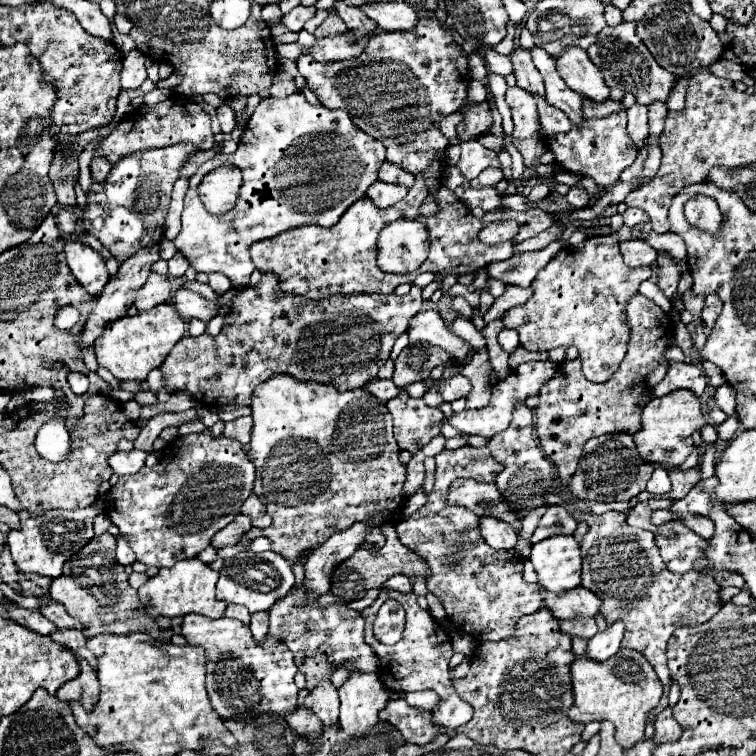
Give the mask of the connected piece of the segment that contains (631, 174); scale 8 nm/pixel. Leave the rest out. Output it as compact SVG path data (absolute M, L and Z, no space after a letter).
M646 146L640 150L640 154L638 154L638 158L636 158L636 162L630 166L630 168L626 168L624 172L622 172L622 176L620 176L620 180L624 180L624 182L630 182L630 180L634 180L634 178L638 178L638 174L640 174L640 170L644 168L644 160L646 160L646 156L648 156L648 150L646 150Z

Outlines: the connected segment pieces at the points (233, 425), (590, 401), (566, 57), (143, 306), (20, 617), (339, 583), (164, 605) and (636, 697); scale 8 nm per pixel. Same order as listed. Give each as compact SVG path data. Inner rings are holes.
M242 416L242 418L236 418L232 422L226 422L224 436L234 438L240 444L248 444L250 434L252 434L252 418L250 416Z
M636 294L628 302L626 316L632 326L630 350L612 380L604 384L588 382L582 374L580 358L574 358L562 360L556 366L556 374L540 388L540 402L536 408L536 430L540 446L546 452L546 456L554 462L564 486L568 486L570 478L574 476L578 468L578 458L582 454L582 446L588 438L616 432L634 434L640 430L642 396L650 398L656 384L666 376L670 368L670 362L666 360L666 348L674 338L672 316L642 294Z
M566 48L564 54L556 58L556 66L570 90L594 102L610 98L610 88L606 86L602 72L590 62L582 48Z
M150 274L148 282L144 284L144 288L138 290L136 302L134 306L138 310L150 310L156 304L164 304L172 298L172 288L170 288L170 278L168 276L160 276L160 274Z
M4 602L4 608L6 612L10 614L10 618L18 624L22 624L24 628L30 628L32 632L36 634L42 634L42 636L50 636L52 632L56 632L58 628L46 620L40 612L32 612L32 610L26 610L26 608L20 608L18 604L14 602Z
M384 524L382 528L384 536L386 536L386 546L372 554L368 548L360 546L352 558L348 558L346 562L342 562L336 570L334 570L334 576L332 576L332 594L340 600L340 602L352 602L352 600L360 600L364 598L364 590L370 590L370 588L382 588L384 582L390 578L390 576L396 576L396 574L404 574L408 578L416 578L416 576L424 576L428 578L428 564L410 548L406 548L398 536L396 536L396 530L392 524Z
M198 558L192 560L180 560L172 568L162 568L156 576L152 576L140 590L140 602L144 604L150 618L158 616L186 616L186 614L202 614L208 618L222 618L226 610L226 602L218 602L214 596L218 582L218 572L210 570L208 564L200 562Z
M620 650L608 662L600 664L578 656L572 664L572 684L574 684L574 706L570 708L570 720L588 724L592 720L610 720L616 728L616 742L628 750L632 744L644 740L646 716L658 706L662 696L662 684L648 664L648 660L634 650Z

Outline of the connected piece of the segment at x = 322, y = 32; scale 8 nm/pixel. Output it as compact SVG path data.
M330 12L328 18L316 28L314 36L316 38L328 38L328 36L338 36L346 32L346 24L336 16L336 12Z

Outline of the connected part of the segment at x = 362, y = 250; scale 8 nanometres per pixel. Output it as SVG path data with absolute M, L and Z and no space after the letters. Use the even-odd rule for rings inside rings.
M412 188L408 196L386 210L380 210L372 200L362 198L334 228L322 226L302 226L282 232L276 238L252 244L250 256L260 272L276 272L280 282L288 280L288 294L298 294L306 298L326 298L330 294L392 294L398 284L414 282L418 272L412 274L384 274L376 266L376 240L380 228L388 222L412 218Z

